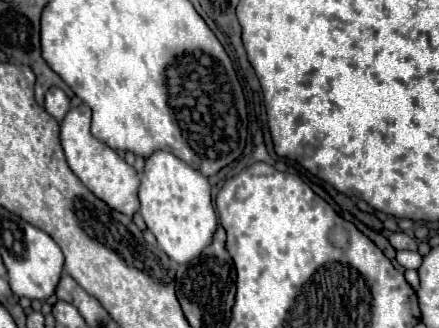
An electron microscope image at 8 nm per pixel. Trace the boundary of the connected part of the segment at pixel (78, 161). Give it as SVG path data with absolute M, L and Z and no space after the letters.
M80 104L78 108L70 108L66 118L60 122L60 140L62 148L66 152L66 160L72 168L72 172L100 198L104 200L112 210L118 210L126 216L134 216L140 208L138 200L138 174L134 166L130 166L124 158L118 156L116 150L100 142L90 132L90 108L86 104Z

